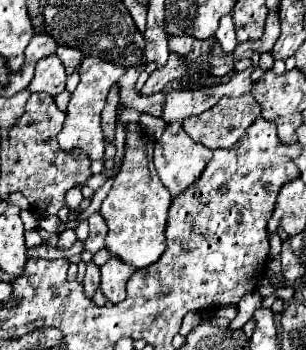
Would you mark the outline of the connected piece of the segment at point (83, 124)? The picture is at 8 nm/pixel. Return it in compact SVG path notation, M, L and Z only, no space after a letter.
M85 57L79 65L81 81L77 89L71 93L71 101L67 107L67 119L63 123L63 129L59 133L59 145L63 151L69 151L73 157L77 151L85 153L89 159L103 159L105 153L105 137L101 131L101 111L107 99L107 93L111 85L125 73L123 67L117 67L113 63L107 63L99 57Z

